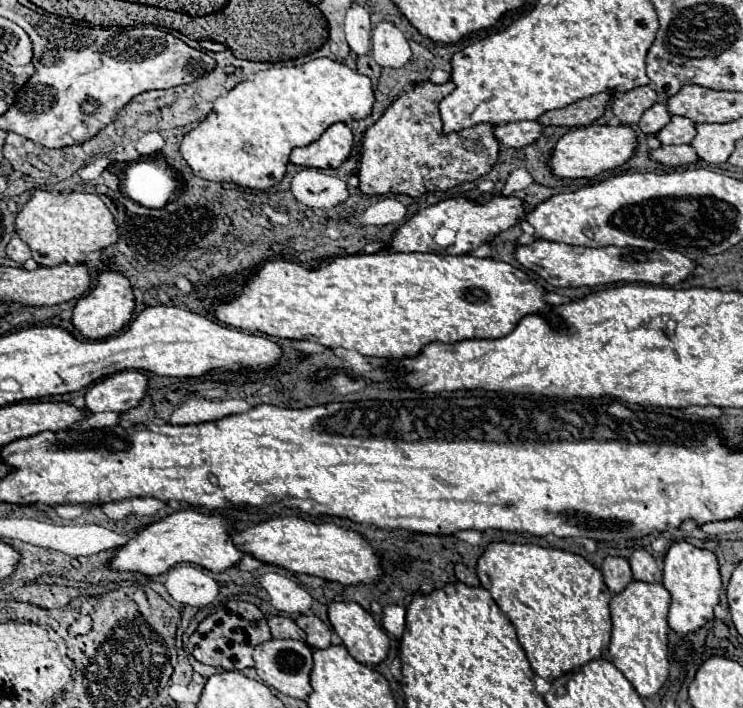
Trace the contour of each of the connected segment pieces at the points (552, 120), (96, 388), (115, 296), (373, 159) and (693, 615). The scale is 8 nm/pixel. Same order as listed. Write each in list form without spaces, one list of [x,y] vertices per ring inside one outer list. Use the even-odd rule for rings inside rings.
[[[609,93],[593,95],[591,99],[575,101],[563,109],[553,109],[543,113],[537,121],[541,125],[555,125],[555,127],[585,127],[597,121],[605,113],[605,105],[611,99]]]
[[[119,371],[111,377],[97,381],[85,393],[85,407],[91,413],[115,411],[125,413],[141,403],[147,395],[147,375],[139,371]]]
[[[105,269],[101,271],[101,279],[97,287],[77,301],[71,323],[85,339],[93,339],[93,341],[105,339],[119,333],[131,321],[133,309],[135,309],[135,299],[133,299],[133,289],[129,285],[129,279],[123,277],[121,273]]]
[[[429,81],[415,85],[413,91],[401,93],[387,111],[363,133],[361,143],[361,161],[357,169],[359,177],[359,191],[363,195],[409,195],[409,197],[421,197],[425,193],[433,191],[447,191],[459,183],[475,181],[491,171],[491,167],[497,161],[499,155],[499,141],[493,135],[491,125],[475,125],[471,129],[463,129],[459,133],[443,135],[441,133],[441,117],[439,117],[439,101],[447,97],[453,91],[453,83],[447,81],[443,85],[433,85]]]
[[[687,541],[673,543],[663,559],[663,587],[671,593],[669,627],[681,635],[703,627],[713,619],[713,609],[719,603],[721,593],[721,575],[715,555]]]

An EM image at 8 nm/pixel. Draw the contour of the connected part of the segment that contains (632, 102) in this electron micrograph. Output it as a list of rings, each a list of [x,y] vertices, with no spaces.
[[[635,87],[619,95],[617,99],[613,99],[611,111],[615,113],[615,117],[621,119],[621,123],[633,125],[641,119],[641,113],[649,109],[655,101],[657,101],[657,95],[651,87]]]

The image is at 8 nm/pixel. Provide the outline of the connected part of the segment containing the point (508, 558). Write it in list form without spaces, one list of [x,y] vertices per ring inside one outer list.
[[[491,543],[477,561],[477,577],[481,581],[481,587],[491,593],[493,601],[515,627],[517,639],[527,653],[531,669],[545,681],[555,681],[563,673],[569,673],[575,667],[599,659],[609,647],[611,593],[609,589],[605,589],[601,571],[581,555],[567,553],[561,549],[545,549],[539,545]]]

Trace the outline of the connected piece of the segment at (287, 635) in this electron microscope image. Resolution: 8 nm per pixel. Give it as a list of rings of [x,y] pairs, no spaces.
[[[273,615],[273,617],[267,617],[267,621],[269,621],[269,627],[271,627],[271,635],[275,639],[305,641],[305,631],[299,629],[293,619],[283,617],[283,615]]]

